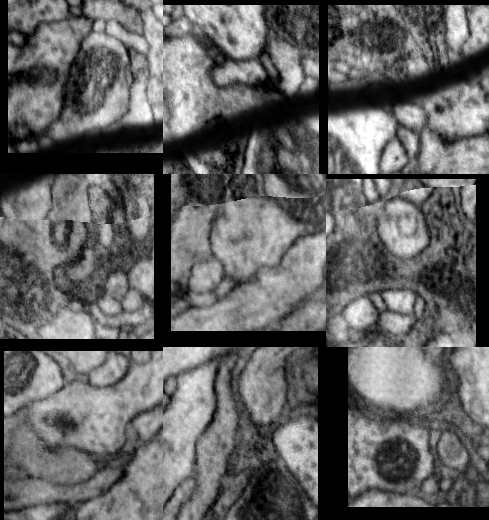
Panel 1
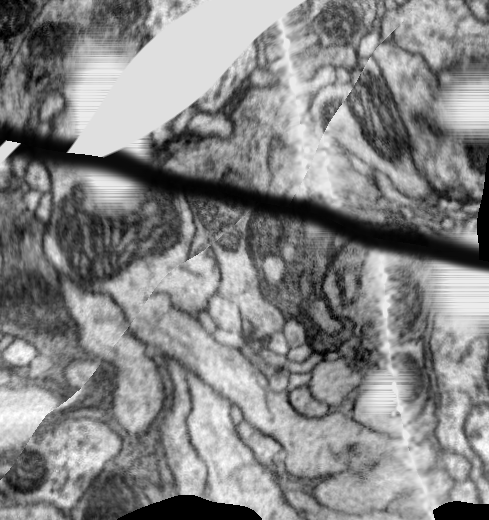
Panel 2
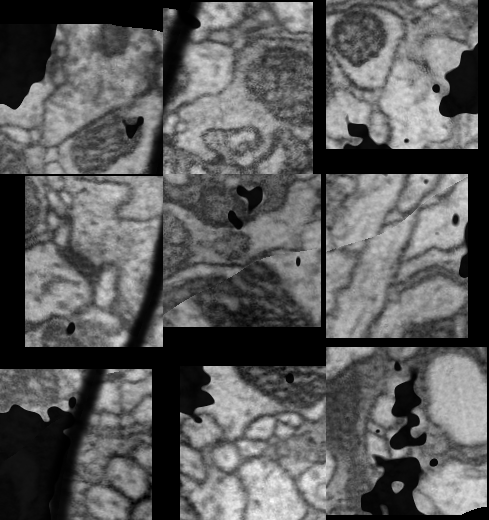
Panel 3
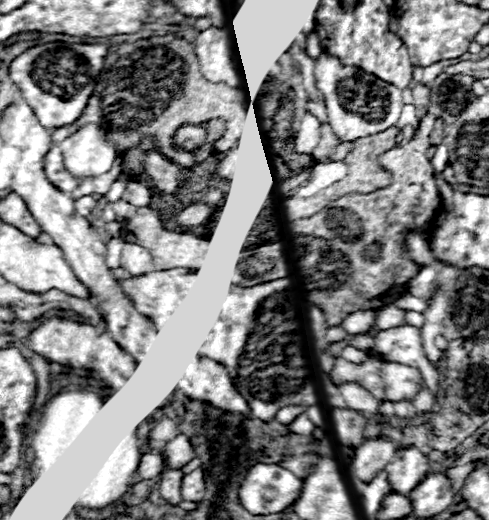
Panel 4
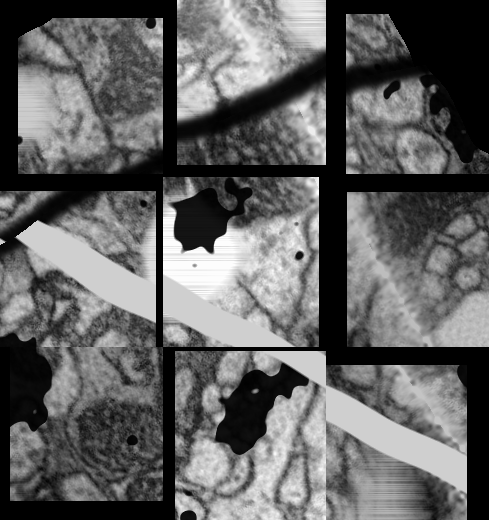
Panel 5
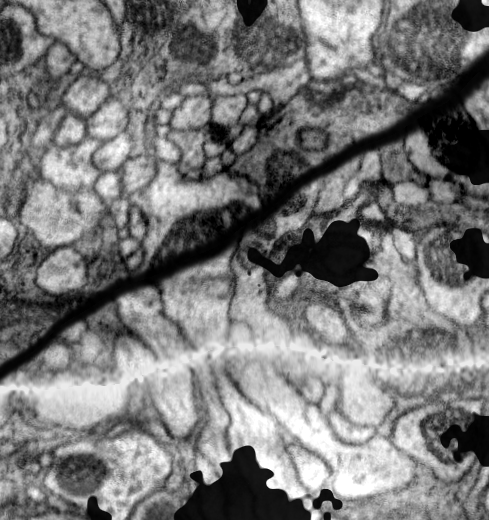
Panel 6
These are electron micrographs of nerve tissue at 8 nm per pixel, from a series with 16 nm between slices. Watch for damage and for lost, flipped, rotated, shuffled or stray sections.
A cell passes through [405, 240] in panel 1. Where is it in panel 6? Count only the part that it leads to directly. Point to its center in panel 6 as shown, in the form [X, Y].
[65, 270]

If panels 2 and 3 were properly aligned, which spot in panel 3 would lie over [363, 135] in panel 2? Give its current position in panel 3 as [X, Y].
[128, 152]

